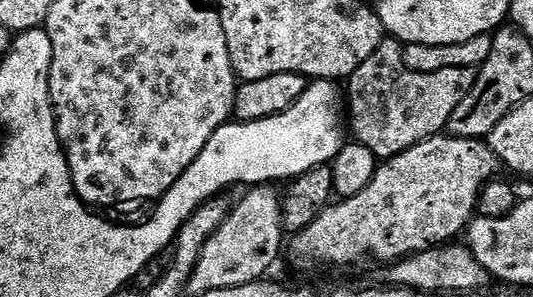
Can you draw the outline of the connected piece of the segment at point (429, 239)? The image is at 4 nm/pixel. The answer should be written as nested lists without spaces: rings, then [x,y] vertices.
[[[440,133],[421,141],[417,145],[413,145],[413,149],[405,149],[405,153],[401,153],[397,157],[380,162],[379,167],[375,170],[373,181],[369,181],[369,185],[365,185],[365,189],[361,189],[361,193],[357,193],[357,197],[349,197],[342,201],[332,202],[330,207],[321,213],[321,217],[317,217],[317,221],[313,221],[313,225],[309,225],[305,229],[294,232],[289,239],[289,251],[291,247],[291,259],[299,267],[347,267],[350,263],[359,263],[362,259],[375,258],[382,265],[390,265],[399,262],[400,259],[406,259],[408,255],[417,255],[421,251],[429,251],[432,247],[450,244],[452,241],[464,234],[467,230],[467,224],[471,222],[476,214],[475,206],[479,200],[479,191],[490,179],[496,178],[500,174],[501,164],[498,157],[493,153],[490,142],[481,139],[466,139],[465,137],[457,137]]]

